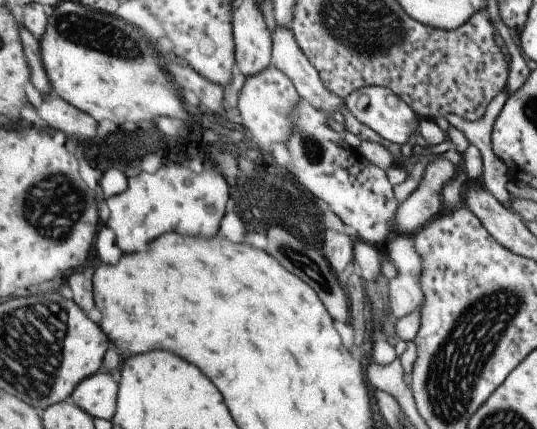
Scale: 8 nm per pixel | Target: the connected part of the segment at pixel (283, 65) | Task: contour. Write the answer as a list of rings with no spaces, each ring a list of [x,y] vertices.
[[[289,25],[274,28],[272,50],[273,66],[282,70],[298,90],[298,94],[314,104],[314,107],[324,110],[327,114],[337,111],[346,99],[338,97],[335,93],[327,90],[317,67],[307,58],[303,49],[299,46],[294,29]]]

